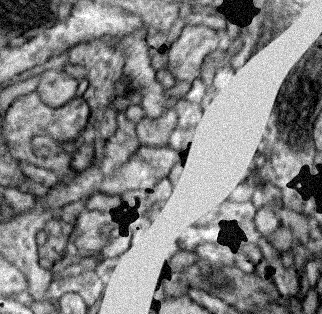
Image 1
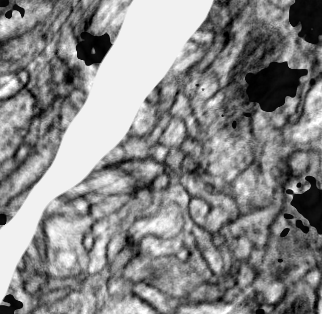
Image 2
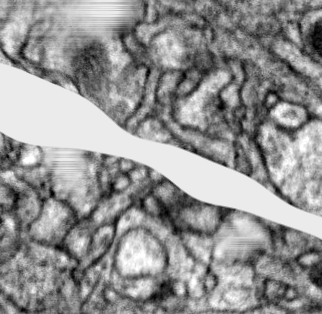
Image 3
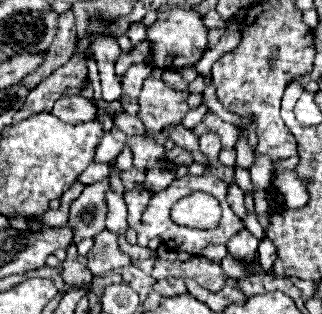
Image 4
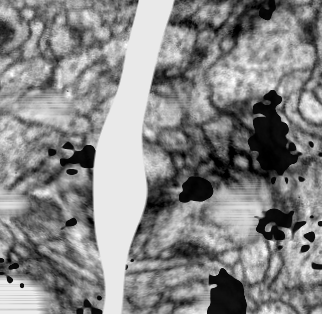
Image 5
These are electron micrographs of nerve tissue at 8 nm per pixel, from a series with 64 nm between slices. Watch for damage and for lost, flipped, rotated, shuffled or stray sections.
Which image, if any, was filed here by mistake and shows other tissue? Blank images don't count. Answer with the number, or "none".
none

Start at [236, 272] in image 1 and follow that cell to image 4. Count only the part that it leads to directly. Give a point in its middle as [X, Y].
[209, 275]

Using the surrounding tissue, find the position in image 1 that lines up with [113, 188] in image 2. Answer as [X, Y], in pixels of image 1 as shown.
[139, 181]

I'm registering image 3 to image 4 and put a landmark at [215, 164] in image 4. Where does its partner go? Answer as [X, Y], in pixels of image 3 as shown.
[130, 190]

